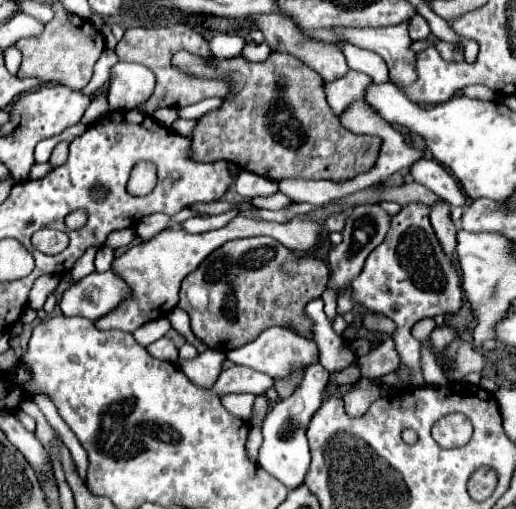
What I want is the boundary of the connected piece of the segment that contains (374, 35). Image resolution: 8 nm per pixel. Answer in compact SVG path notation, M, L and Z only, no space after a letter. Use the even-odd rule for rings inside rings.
M403 21L395 27L381 27L381 29L367 29L367 31L343 31L333 29L335 33L341 33L349 43L371 49L379 53L387 67L389 67L389 81L395 87L409 87L417 81L415 73L415 51L411 51L411 37L407 33L408 21Z

